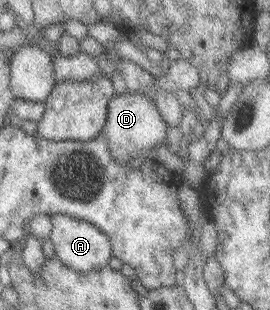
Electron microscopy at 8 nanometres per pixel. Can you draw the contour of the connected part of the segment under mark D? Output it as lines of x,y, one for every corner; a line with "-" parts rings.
126,91
123,95
114,95
106,105
106,118
102,127
102,137
106,148
109,149
110,158
119,166
128,165
130,159
142,157
147,149
166,139
167,127
153,101
149,101
140,92
131,95

